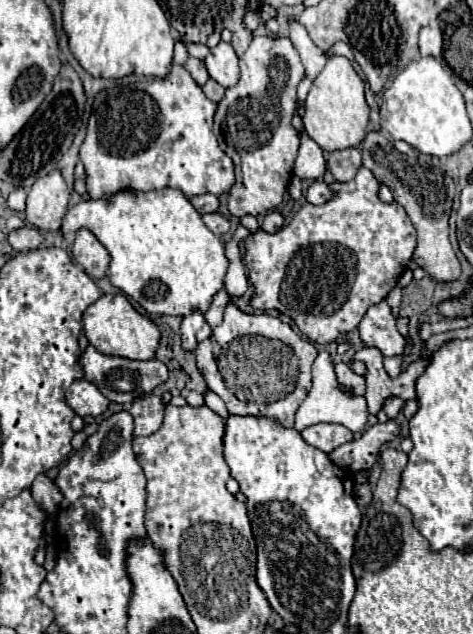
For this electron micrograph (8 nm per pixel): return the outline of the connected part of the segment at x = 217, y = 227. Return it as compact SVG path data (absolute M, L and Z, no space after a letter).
M218 213L202 215L202 219L204 219L206 227L208 227L214 235L224 235L224 233L228 233L228 229L230 229L228 219L226 219L226 217L222 217L222 215L218 215Z

